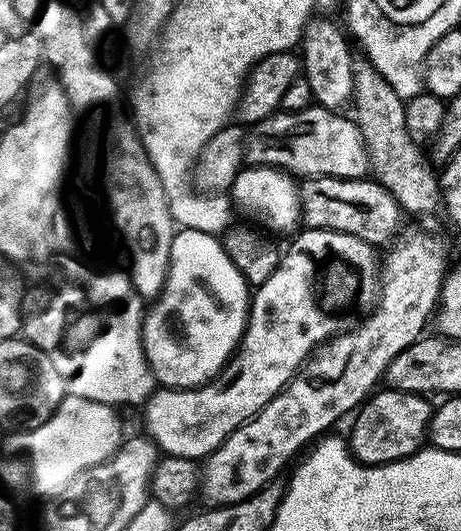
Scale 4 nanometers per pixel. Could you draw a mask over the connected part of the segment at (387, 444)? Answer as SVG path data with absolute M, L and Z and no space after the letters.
M385 388L374 391L356 409L352 417L353 429L350 430L348 439L365 440L364 463L390 464L421 451L429 434L429 423L434 410L434 405L425 400L428 399L420 392L400 392L394 388Z

